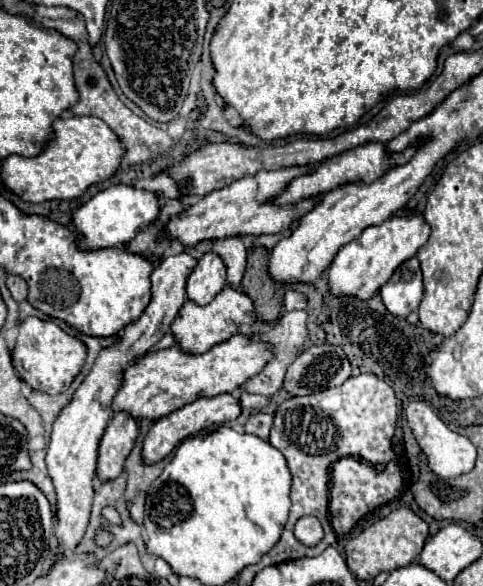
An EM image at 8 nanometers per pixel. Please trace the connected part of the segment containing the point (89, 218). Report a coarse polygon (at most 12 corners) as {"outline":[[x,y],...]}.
{"outline":[[110,186],[72,214],[80,250],[118,248],[158,216],[154,192]]}

